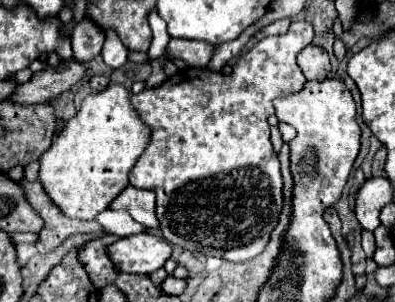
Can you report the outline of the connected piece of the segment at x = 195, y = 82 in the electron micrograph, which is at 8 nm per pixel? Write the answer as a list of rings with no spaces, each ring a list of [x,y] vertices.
[[[293,21],[289,31],[277,37],[261,39],[251,51],[243,53],[233,65],[231,75],[209,69],[185,69],[169,77],[155,89],[143,89],[131,95],[139,119],[149,127],[151,137],[129,173],[129,183],[139,189],[153,189],[157,195],[157,219],[163,237],[189,251],[219,255],[233,263],[245,263],[257,257],[277,227],[283,209],[283,177],[277,153],[269,139],[267,117],[273,115],[273,99],[297,93],[305,85],[305,75],[297,65],[297,53],[311,45],[313,27],[307,21]]]

